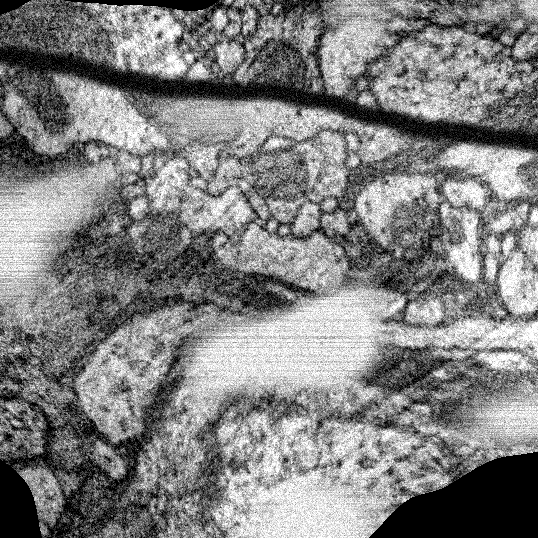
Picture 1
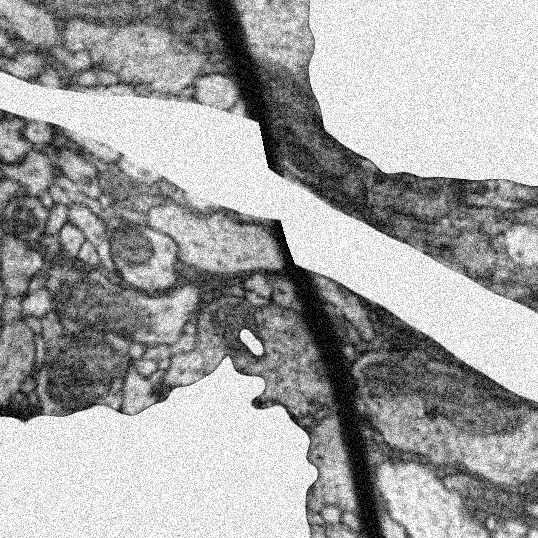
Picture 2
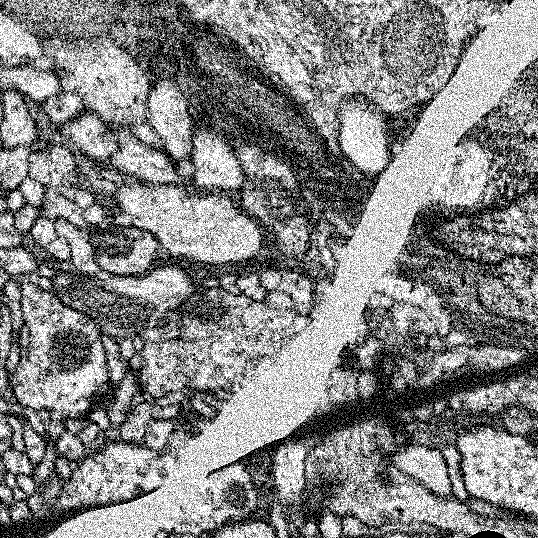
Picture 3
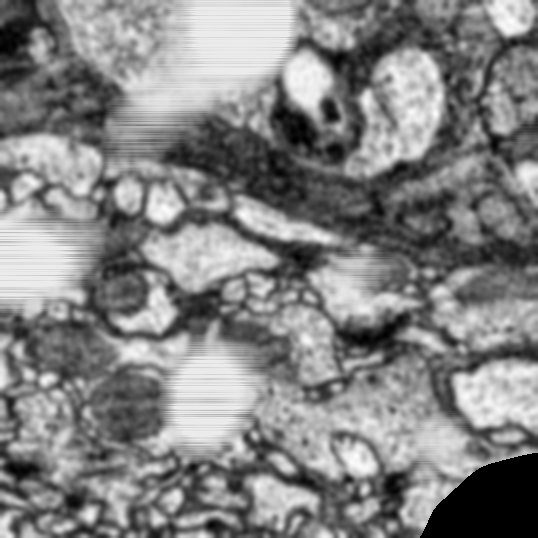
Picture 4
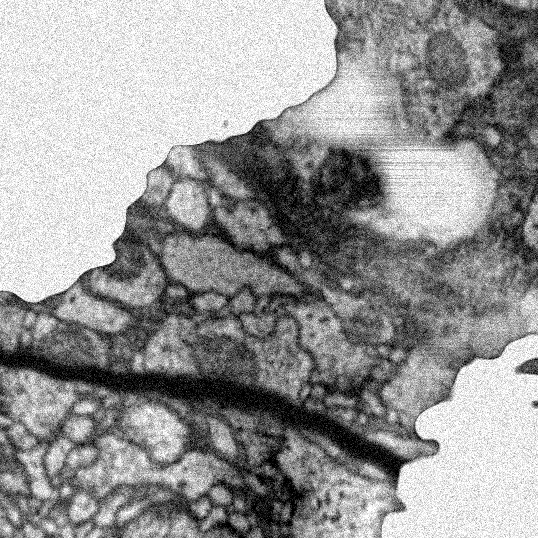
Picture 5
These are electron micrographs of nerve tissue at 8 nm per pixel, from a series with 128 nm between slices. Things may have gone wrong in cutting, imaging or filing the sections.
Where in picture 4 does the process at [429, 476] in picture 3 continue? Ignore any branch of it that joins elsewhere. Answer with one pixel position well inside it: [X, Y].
[511, 436]

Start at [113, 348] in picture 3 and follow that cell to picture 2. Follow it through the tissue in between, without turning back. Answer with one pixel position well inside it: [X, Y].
[140, 401]

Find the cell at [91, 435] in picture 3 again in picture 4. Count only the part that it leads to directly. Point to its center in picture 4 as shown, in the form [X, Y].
[51, 450]

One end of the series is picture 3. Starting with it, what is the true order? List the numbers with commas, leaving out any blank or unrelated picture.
3, 2, 4, 5, 1

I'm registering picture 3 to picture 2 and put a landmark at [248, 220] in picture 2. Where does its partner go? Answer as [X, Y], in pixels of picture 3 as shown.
[246, 211]

